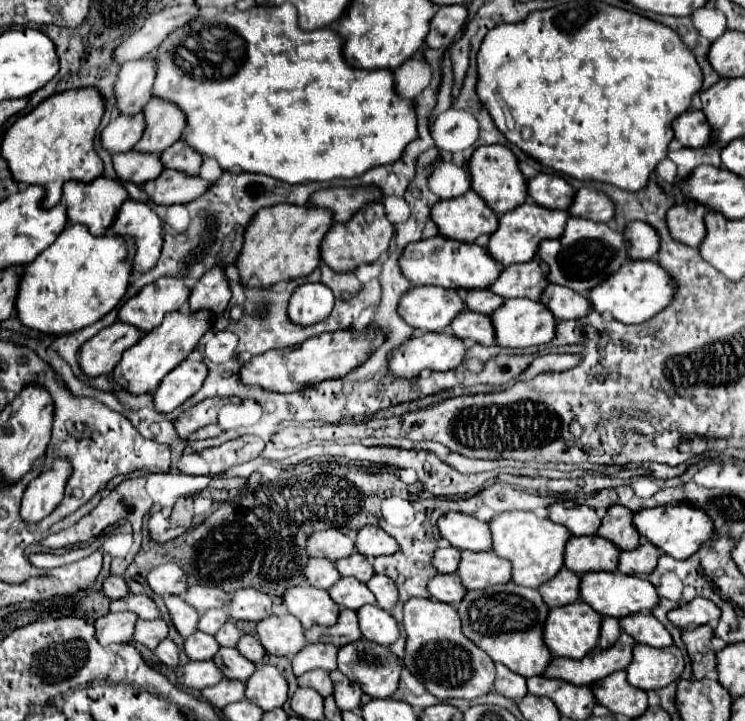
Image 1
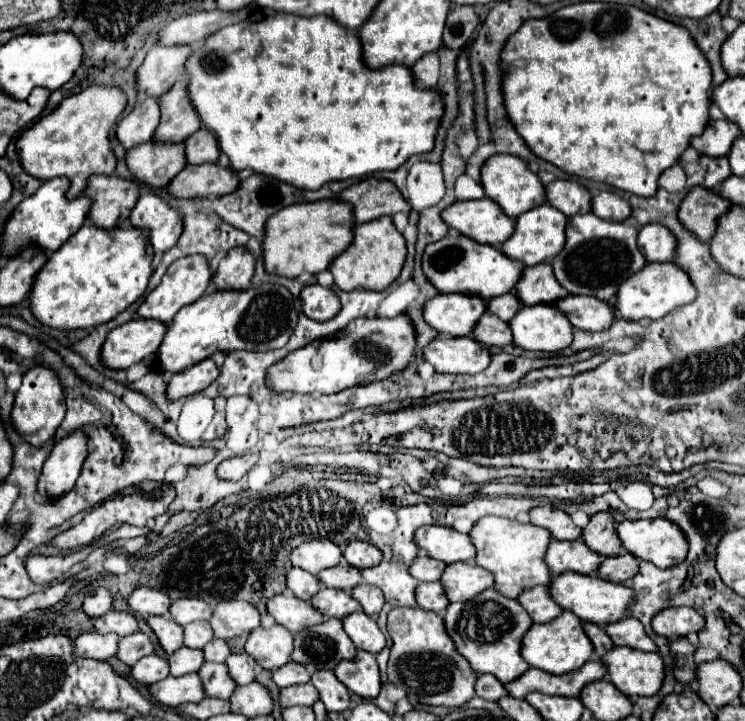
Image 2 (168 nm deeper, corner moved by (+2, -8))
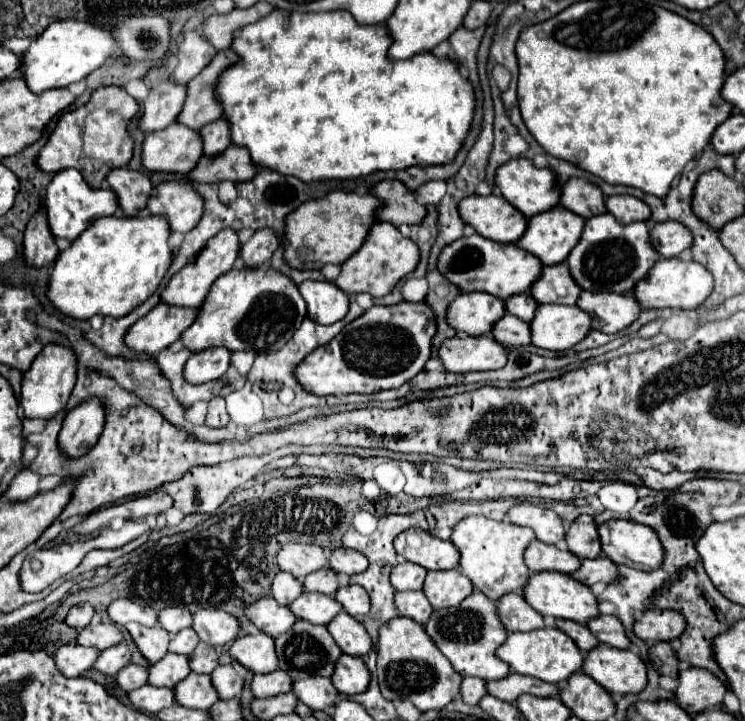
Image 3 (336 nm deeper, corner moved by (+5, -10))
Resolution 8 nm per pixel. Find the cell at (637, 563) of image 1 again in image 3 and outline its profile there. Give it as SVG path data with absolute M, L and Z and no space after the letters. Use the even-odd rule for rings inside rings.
M605 557L581 559L581 567L577 571L573 571L571 577L581 581L587 587L591 587L593 583L599 583L599 581L611 583L617 577L617 565L609 563L609 559L605 559Z

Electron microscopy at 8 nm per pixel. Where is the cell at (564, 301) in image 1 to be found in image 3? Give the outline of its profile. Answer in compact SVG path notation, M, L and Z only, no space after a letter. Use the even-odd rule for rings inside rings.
M583 291L577 301L577 307L597 317L603 323L603 329L607 329L607 333L627 329L641 313L641 305L637 299L633 299L633 293L617 295L617 293Z

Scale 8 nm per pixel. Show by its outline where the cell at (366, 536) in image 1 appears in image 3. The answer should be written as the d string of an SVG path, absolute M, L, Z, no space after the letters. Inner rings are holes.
M335 549L329 557L329 567L331 571L337 571L337 573L345 573L345 575L355 575L355 573L361 573L365 571L367 567L367 559L359 553L359 551L353 551L353 549Z

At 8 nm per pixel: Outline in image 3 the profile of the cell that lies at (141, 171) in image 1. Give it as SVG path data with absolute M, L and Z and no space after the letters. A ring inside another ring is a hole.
M181 123L153 131L143 143L143 165L149 171L187 175L203 155L203 139Z

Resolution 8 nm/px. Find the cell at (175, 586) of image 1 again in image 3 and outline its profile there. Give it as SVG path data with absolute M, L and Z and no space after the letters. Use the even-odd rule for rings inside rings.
M117 599L107 607L107 617L115 625L125 625L125 623L139 623L145 627L155 627L157 625L157 611L149 605L131 601L131 599Z

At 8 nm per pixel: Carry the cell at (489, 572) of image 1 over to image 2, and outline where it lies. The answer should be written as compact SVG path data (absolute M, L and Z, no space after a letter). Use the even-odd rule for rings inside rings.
M452 563L442 575L442 585L450 601L468 601L494 585L492 573L476 563Z

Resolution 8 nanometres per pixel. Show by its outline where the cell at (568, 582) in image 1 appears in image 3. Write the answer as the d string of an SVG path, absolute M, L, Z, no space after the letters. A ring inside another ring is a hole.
M507 593L497 601L497 617L507 633L525 633L543 627L543 617L519 593Z

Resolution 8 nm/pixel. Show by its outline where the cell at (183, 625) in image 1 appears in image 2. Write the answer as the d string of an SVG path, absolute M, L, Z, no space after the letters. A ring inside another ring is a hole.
M152 615L146 621L152 627L152 631L158 635L160 645L166 649L168 655L184 645L182 643L182 627L178 623L174 623L174 621L170 621L170 617L166 617L166 615Z

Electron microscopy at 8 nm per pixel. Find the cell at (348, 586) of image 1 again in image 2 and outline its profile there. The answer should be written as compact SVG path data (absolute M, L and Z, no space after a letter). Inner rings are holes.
M320 589L320 593L316 593L316 597L310 599L312 605L316 605L316 609L320 609L324 613L324 617L336 617L336 619L344 619L354 611L360 611L360 603L346 591L342 589Z

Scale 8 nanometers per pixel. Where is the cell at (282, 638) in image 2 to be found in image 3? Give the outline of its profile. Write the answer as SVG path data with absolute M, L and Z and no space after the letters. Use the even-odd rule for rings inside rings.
M265 633L245 635L233 641L229 655L253 673L273 673L277 669L277 655L273 637Z

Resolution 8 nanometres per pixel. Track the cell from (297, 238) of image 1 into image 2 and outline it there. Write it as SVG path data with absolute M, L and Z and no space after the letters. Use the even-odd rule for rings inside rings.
M336 199L314 203L296 203L280 209L266 221L264 233L264 267L268 273L282 277L298 277L302 273L318 275L328 269L330 261L340 255L352 241L352 207Z

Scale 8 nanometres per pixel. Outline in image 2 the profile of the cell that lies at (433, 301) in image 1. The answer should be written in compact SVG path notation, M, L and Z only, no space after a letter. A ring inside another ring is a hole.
M436 295L422 307L424 321L446 337L472 335L472 325L484 313L484 299L470 295Z

